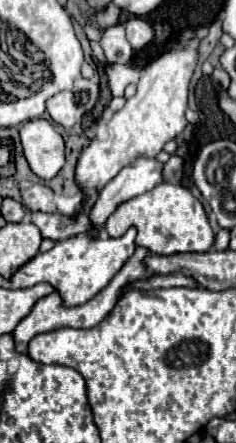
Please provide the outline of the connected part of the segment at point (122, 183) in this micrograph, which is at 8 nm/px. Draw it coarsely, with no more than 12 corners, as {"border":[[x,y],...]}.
{"border":[[137,156],[91,208],[99,228],[123,200],[163,184],[163,164]]}

